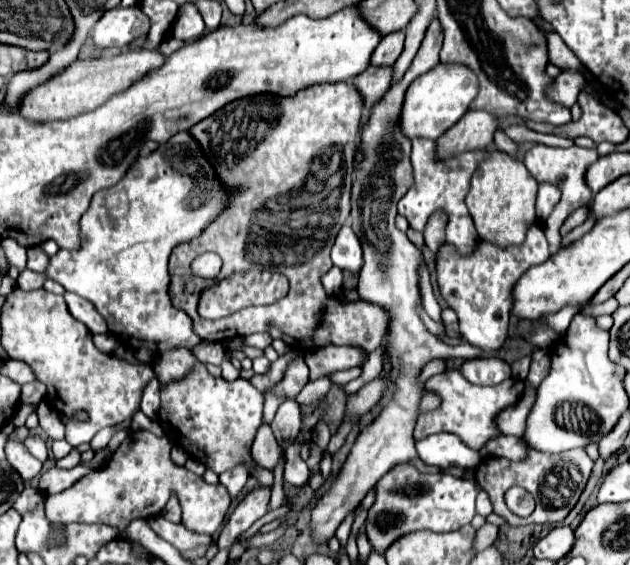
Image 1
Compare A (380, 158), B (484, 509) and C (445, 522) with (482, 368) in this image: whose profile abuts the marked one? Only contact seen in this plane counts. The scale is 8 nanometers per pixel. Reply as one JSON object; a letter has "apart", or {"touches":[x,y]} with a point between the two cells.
{"A":{"touches":[474,358]},"B":"apart","C":"apart"}

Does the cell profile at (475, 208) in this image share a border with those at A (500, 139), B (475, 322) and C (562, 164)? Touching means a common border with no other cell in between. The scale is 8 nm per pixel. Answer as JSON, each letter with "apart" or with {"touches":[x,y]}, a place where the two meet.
{"A":{"touches":[504,152]},"B":{"touches":[511,245]},"C":{"touches":[529,171]}}

